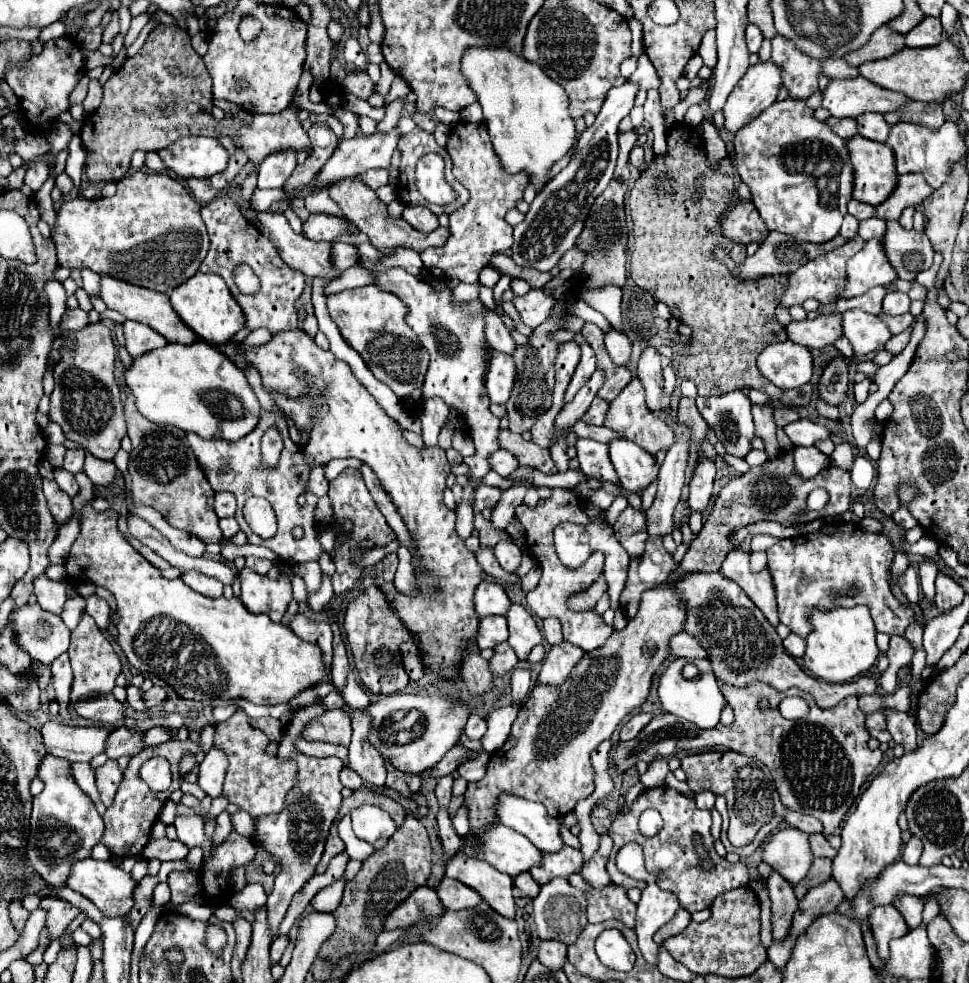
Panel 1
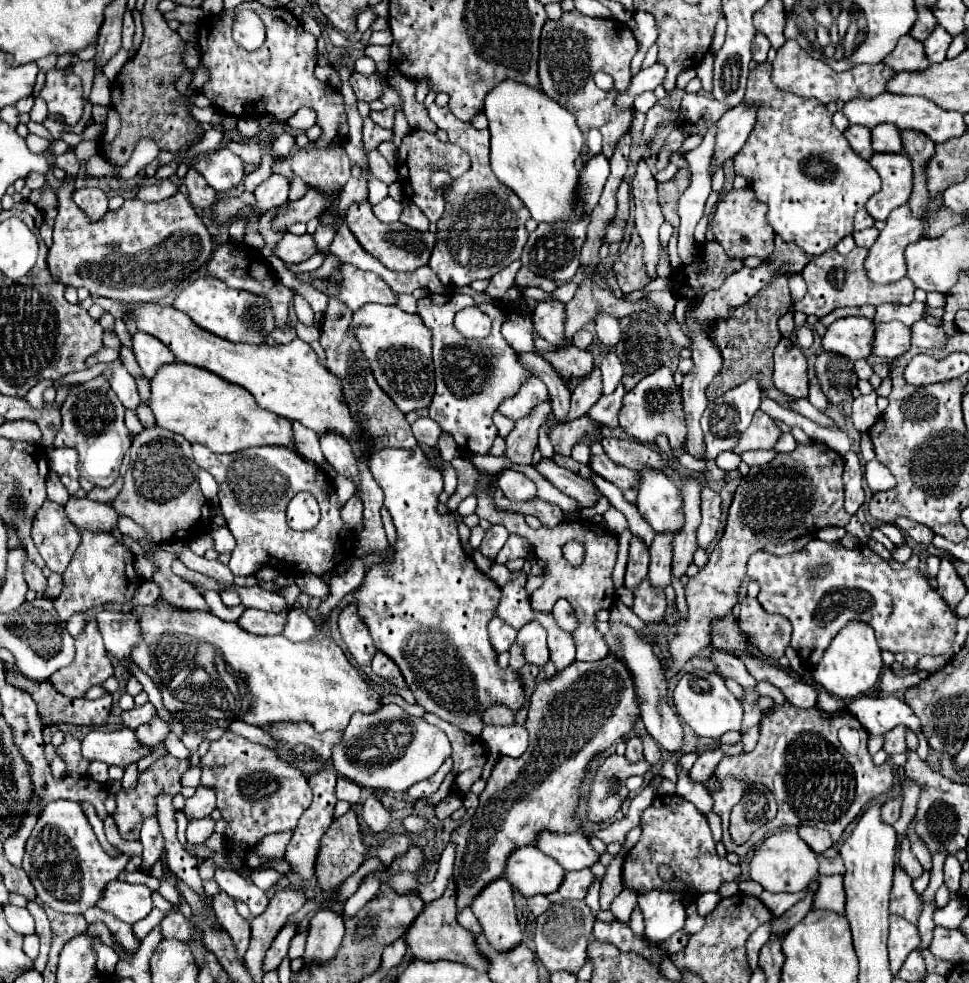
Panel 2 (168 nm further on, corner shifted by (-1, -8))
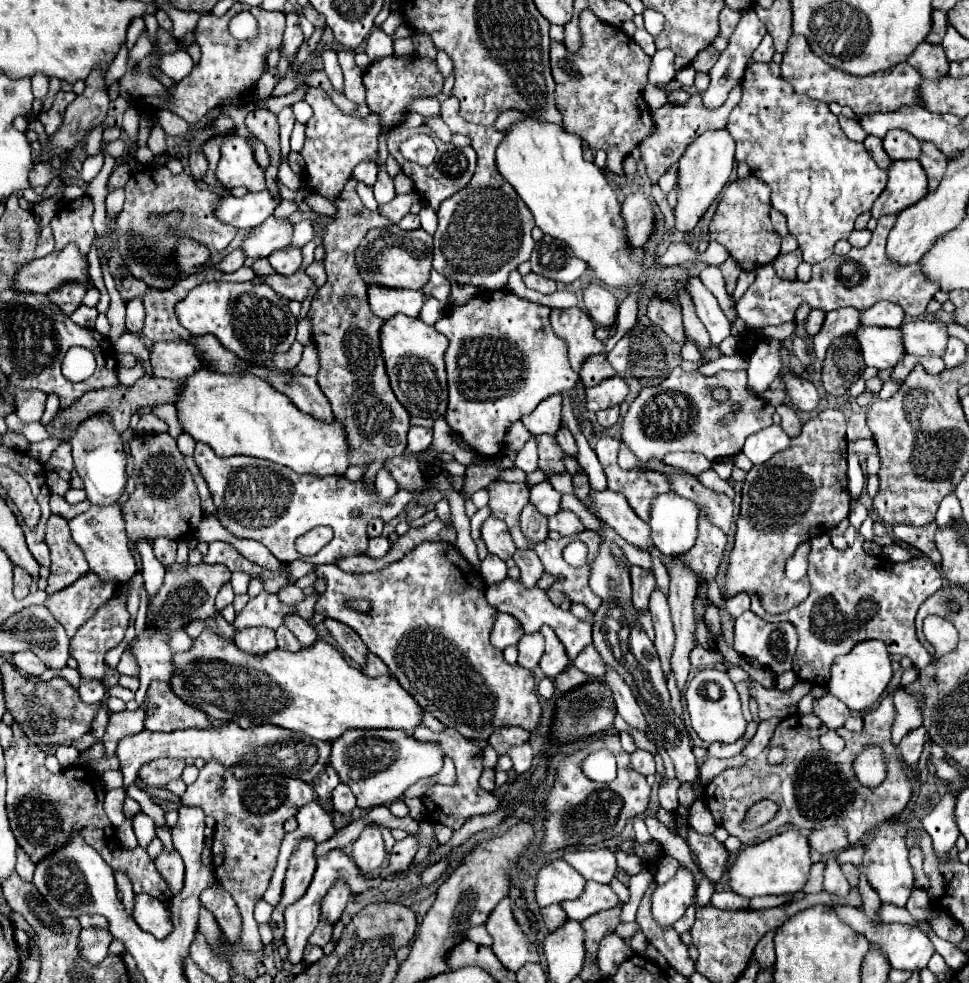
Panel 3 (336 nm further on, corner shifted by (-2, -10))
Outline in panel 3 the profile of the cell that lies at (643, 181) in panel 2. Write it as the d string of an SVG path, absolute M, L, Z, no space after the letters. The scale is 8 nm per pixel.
M652 298L648 302L648 318L652 324L660 326L676 344L684 346L684 330L682 330L682 312L680 308L674 308L674 304L666 304L658 298Z

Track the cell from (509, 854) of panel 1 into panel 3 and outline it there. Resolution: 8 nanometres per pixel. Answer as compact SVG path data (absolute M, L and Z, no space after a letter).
M554 860L538 872L536 900L542 908L576 900L584 892L584 884L586 880L566 860Z

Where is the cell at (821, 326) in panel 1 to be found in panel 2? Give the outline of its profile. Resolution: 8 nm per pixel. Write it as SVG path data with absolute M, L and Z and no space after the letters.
M841 318L831 324L821 340L825 352L837 352L849 360L867 358L871 354L873 322L867 318Z

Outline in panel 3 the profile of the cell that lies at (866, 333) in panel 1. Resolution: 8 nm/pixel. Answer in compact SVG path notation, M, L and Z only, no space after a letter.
M932 318L906 322L902 326L902 334L904 334L906 352L918 356L944 356L944 348L950 338L946 322Z

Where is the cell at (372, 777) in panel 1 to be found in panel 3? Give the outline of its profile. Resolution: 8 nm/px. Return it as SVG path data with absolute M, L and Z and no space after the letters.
M364 828L360 838L352 844L352 858L362 874L372 874L378 870L386 858L384 840L378 828Z

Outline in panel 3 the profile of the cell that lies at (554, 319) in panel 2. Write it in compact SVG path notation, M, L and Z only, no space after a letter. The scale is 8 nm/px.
M580 308L552 310L552 330L556 336L566 340L568 358L574 372L580 372L584 360L594 354L604 354L604 344L594 336L596 324Z

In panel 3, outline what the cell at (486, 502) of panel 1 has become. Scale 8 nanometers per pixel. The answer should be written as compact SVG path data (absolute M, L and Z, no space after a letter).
M562 510L558 516L550 516L548 528L558 532L560 536L570 536L570 534L578 534L578 532L586 530L584 524L580 522L580 518L572 512L566 512L566 510Z

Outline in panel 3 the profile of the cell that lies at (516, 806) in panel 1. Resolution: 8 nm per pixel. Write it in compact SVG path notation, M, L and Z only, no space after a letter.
M608 848L572 852L572 854L566 854L564 860L572 864L586 880L594 880L600 884L610 884L618 868L614 852Z

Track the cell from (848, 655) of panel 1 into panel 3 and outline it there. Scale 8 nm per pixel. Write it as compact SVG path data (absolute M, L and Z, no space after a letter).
M866 640L852 648L850 654L838 656L832 664L832 678L828 682L828 692L832 692L838 700L842 700L852 712L864 712L872 708L886 686L892 680L892 662L886 650L886 644L880 640Z

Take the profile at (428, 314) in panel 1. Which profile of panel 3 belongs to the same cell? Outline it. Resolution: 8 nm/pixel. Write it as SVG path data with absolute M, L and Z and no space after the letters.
M484 290L464 306L454 306L452 312L436 322L436 330L450 340L446 350L450 402L444 418L448 426L482 458L498 456L504 448L508 428L522 416L534 412L536 404L552 394L570 392L580 380L580 376L570 368L568 346L552 332L550 308L522 300L508 290Z

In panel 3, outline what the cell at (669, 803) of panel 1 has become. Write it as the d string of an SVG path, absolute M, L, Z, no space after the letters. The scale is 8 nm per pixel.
M688 826L688 846L696 852L702 872L718 882L728 870L728 852L722 842L718 842L712 834L698 834Z

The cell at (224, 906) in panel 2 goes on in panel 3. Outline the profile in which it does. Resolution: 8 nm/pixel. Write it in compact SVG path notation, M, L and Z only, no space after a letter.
M214 884L200 894L200 904L208 912L212 912L212 916L216 918L216 922L218 922L220 930L224 932L224 936L228 938L228 942L234 944L242 932L242 922L240 922L240 912L238 912L232 896L220 884Z

